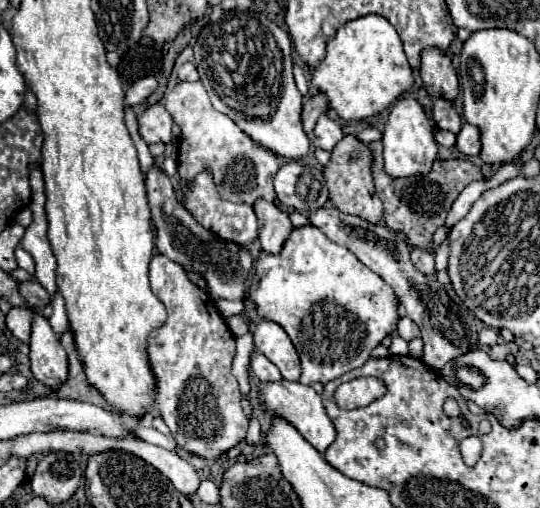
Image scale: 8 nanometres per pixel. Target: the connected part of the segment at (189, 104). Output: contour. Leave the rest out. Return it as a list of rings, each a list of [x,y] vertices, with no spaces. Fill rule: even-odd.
[[[201,81],[179,83],[165,97],[163,105],[167,107],[167,111],[171,111],[173,121],[181,127],[177,157],[177,171],[181,179],[193,179],[203,167],[211,167],[221,199],[249,205],[253,205],[253,201],[259,197],[265,197],[267,201],[277,201],[273,191],[273,177],[279,171],[277,155],[261,145],[255,145],[251,137],[243,133],[227,115],[215,111]],[[237,165],[239,169],[233,169],[233,173],[229,173],[231,167]]]

